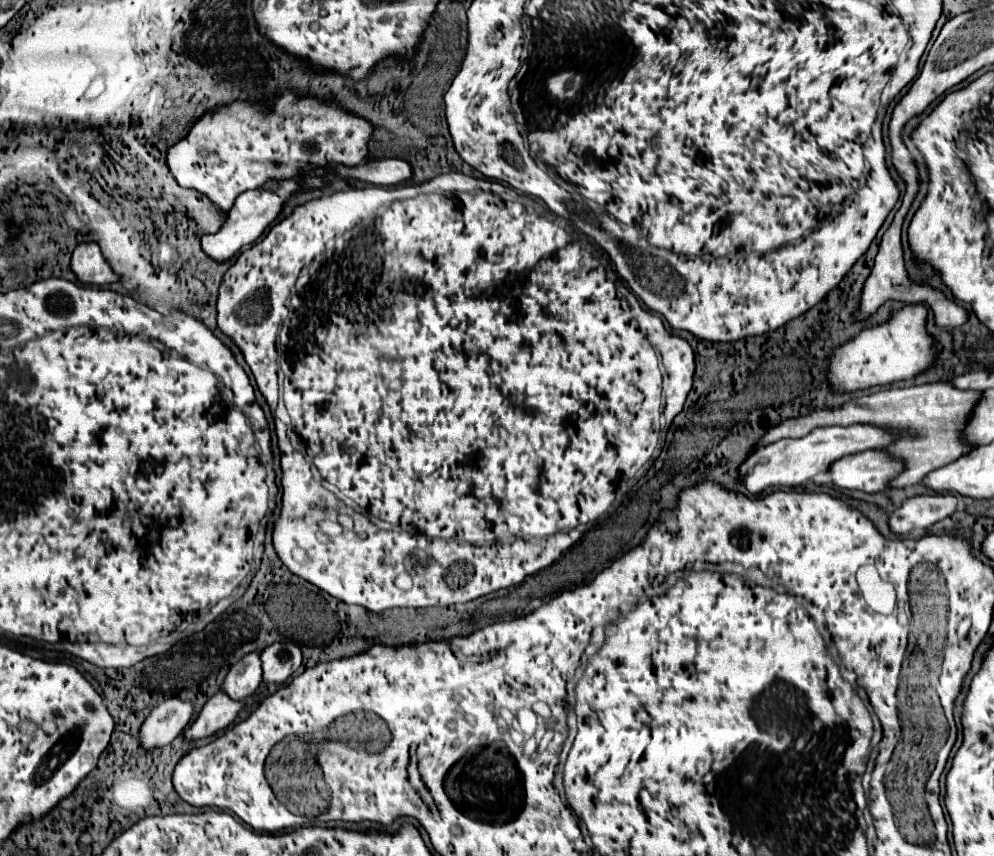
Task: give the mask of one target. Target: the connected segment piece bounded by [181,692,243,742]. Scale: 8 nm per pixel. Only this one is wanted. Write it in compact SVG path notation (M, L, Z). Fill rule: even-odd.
M217 692L205 702L205 706L197 714L197 718L189 724L189 728L185 728L185 732L181 734L183 742L197 742L203 738L211 738L219 730L225 730L235 720L241 706L243 702L231 700L227 694Z

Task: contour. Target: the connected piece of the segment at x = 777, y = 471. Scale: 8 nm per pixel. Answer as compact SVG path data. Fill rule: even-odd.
M829 426L829 428L815 428L805 438L797 440L779 440L775 444L769 444L765 448L755 450L739 468L741 484L747 488L749 494L757 496L765 492L767 488L793 488L799 484L809 482L815 474L823 474L829 470L831 462L851 454L851 452L863 452L881 448L889 442L893 442L893 434L873 428L873 426Z

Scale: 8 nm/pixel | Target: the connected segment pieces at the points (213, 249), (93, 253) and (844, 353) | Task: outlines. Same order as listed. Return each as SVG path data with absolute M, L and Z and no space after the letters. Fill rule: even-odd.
M269 180L263 188L243 192L243 194L235 200L233 208L227 212L225 222L223 222L223 226L219 228L219 232L203 236L201 242L203 242L205 254L211 256L211 258L217 260L217 262L225 262L225 260L233 258L243 246L253 244L253 242L263 234L263 230L277 218L277 214L281 212L283 204L289 200L289 196L293 196L293 194L297 192L297 188L301 188L301 184L299 184L297 180L283 180L283 182Z
M81 242L75 248L71 258L71 270L75 272L79 282L93 286L107 286L121 278L103 258L97 242Z
M904 304L899 312L893 312L891 322L879 324L871 330L861 330L855 342L847 342L831 356L829 384L837 392L851 392L873 386L887 386L897 380L909 380L927 370L935 360L933 340L925 334L927 315L925 306Z

